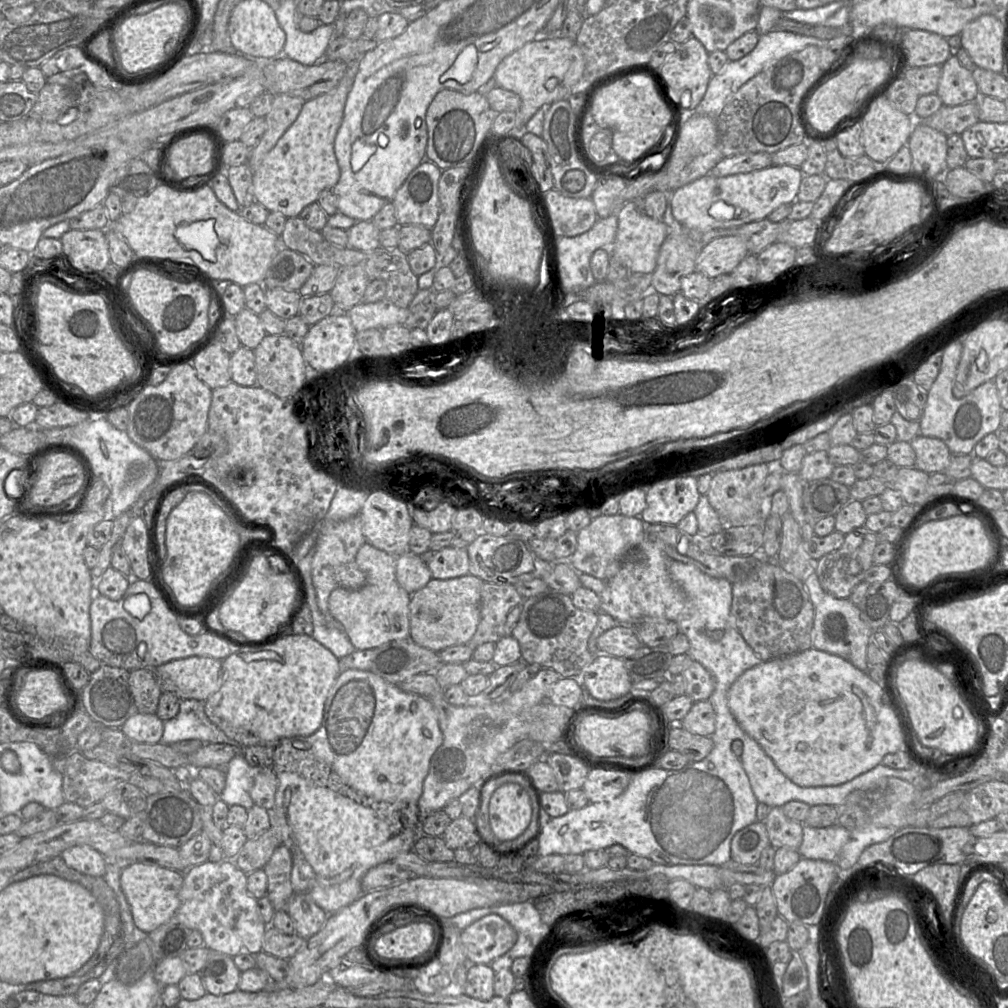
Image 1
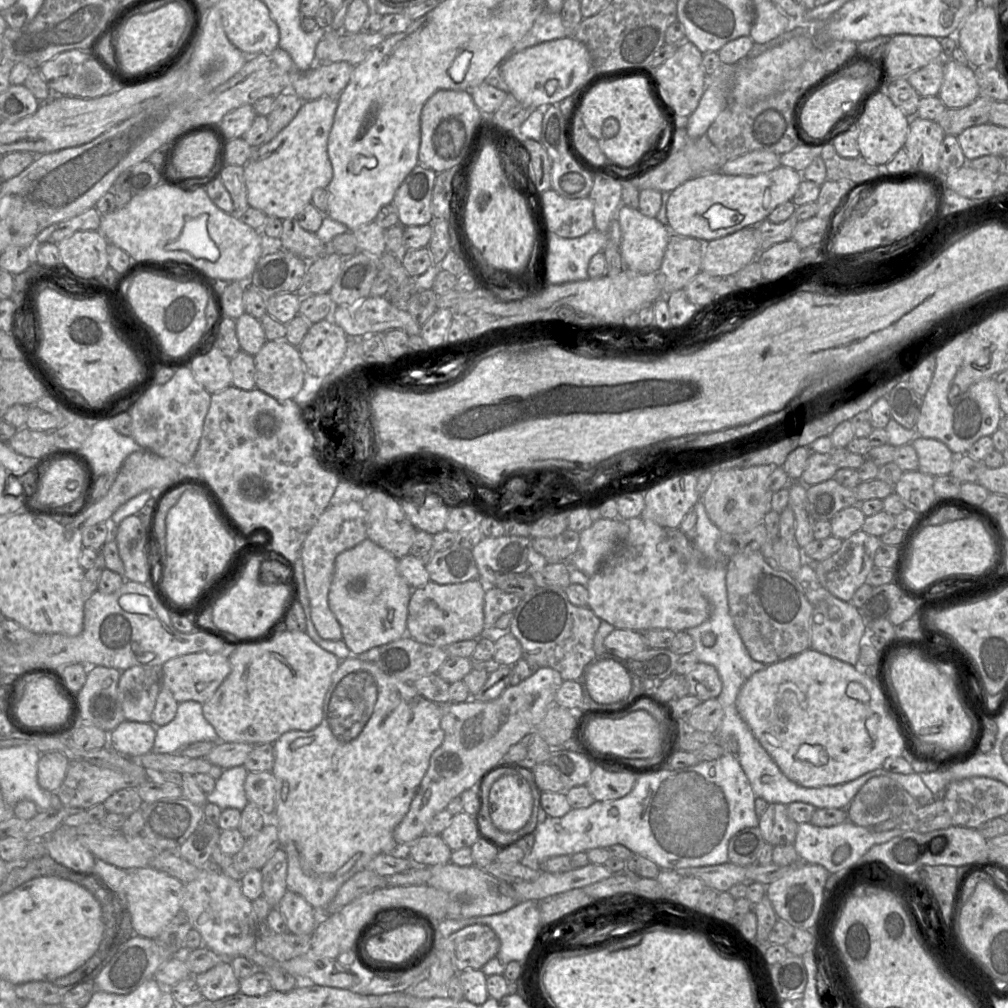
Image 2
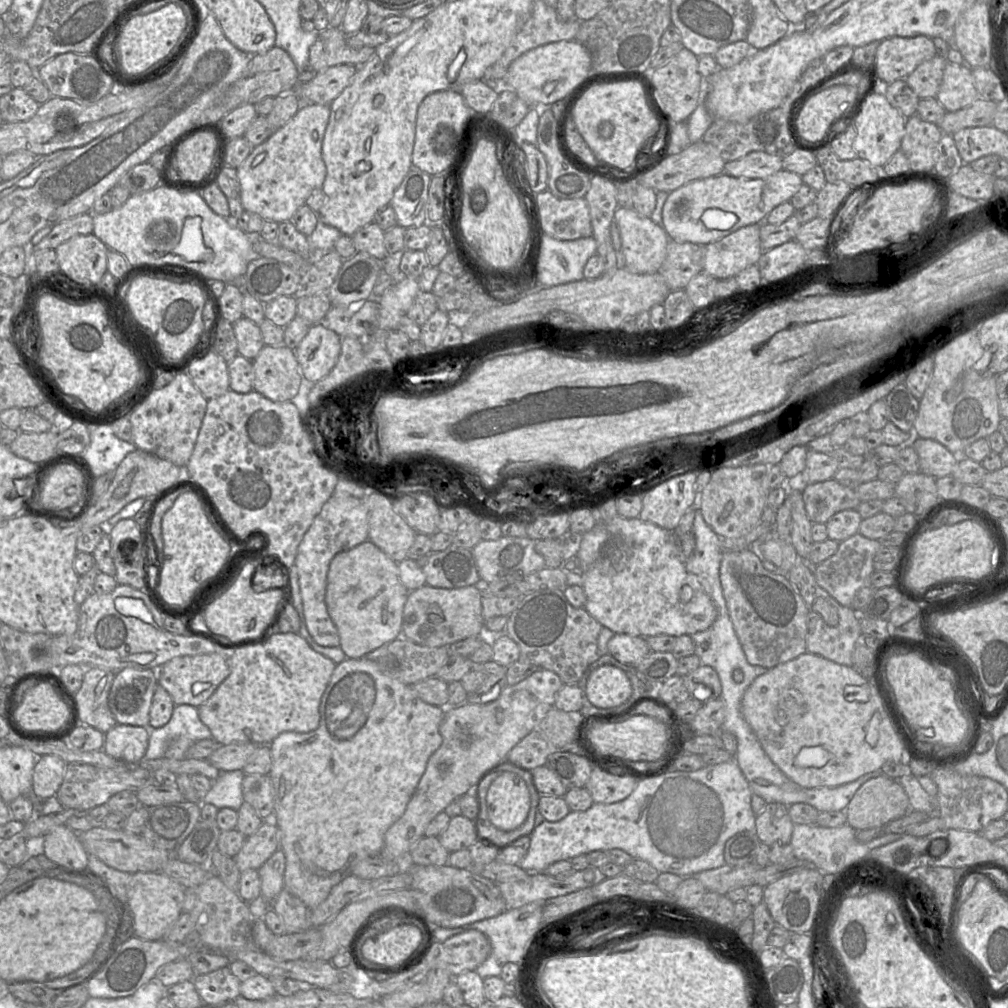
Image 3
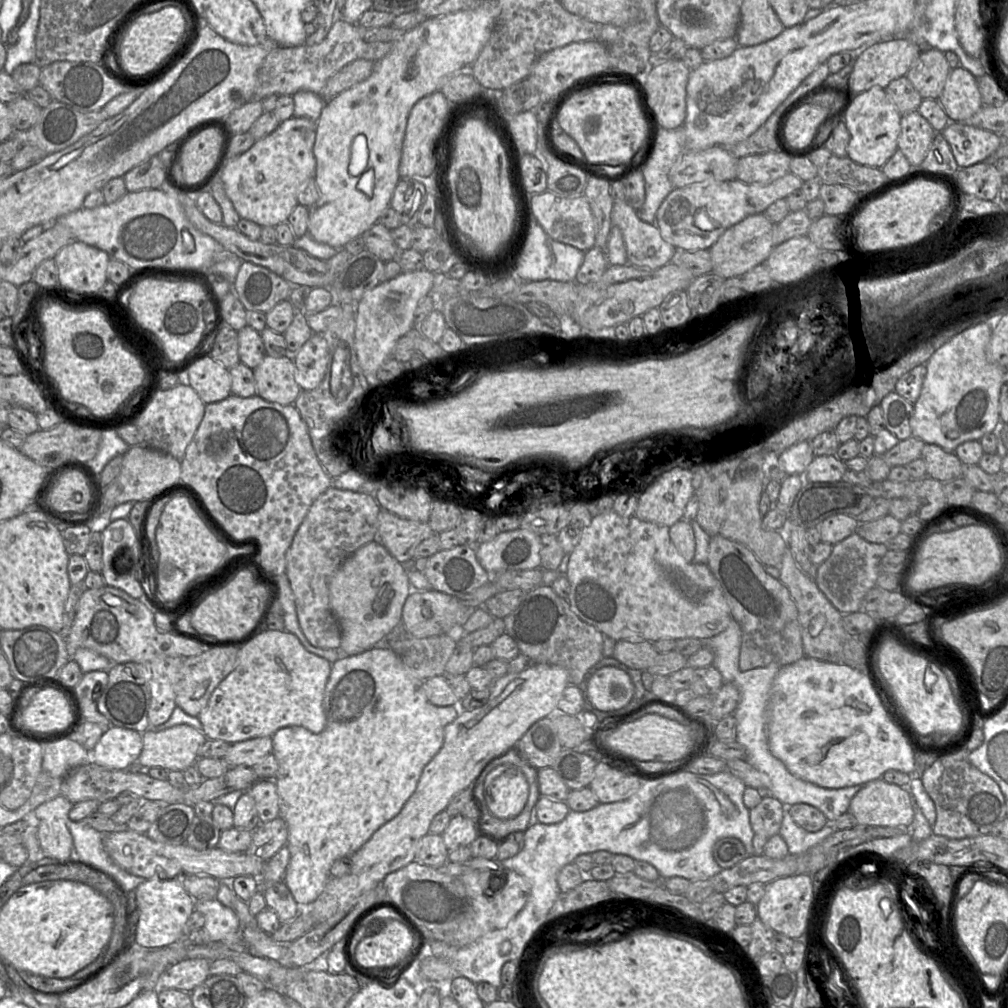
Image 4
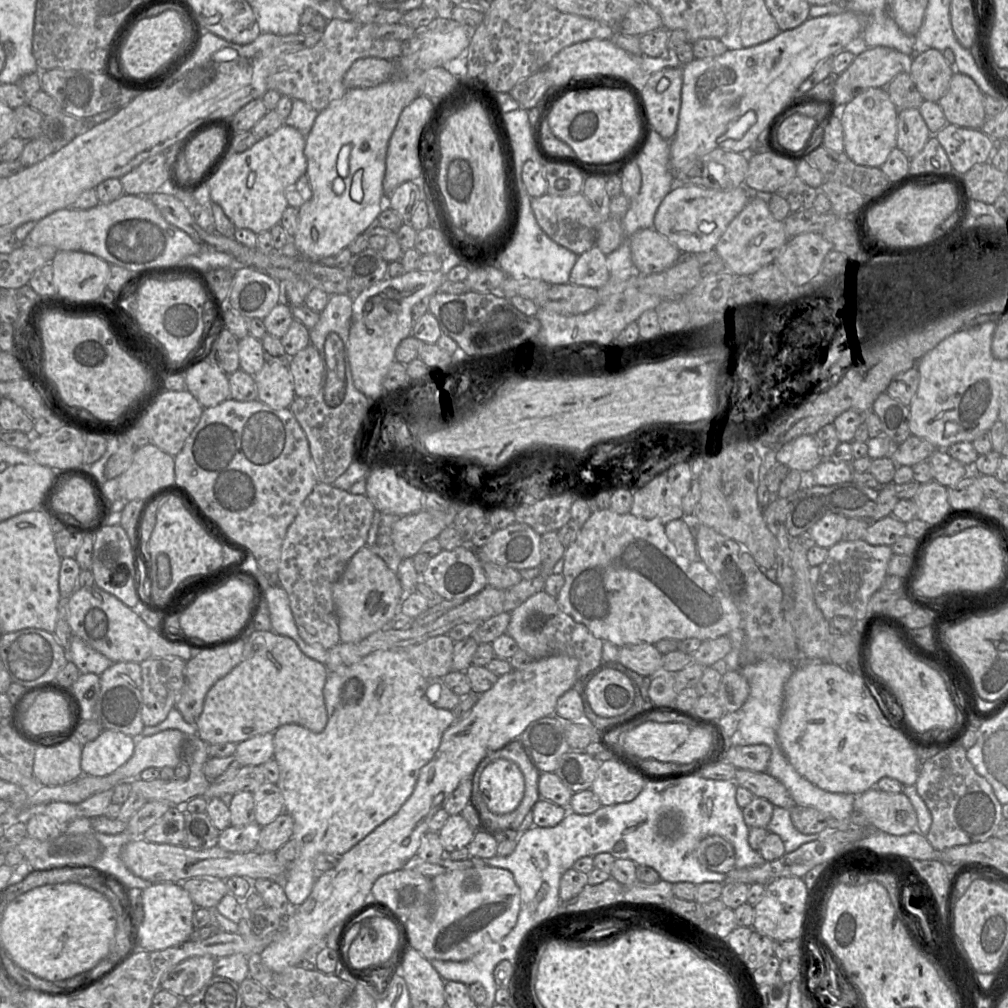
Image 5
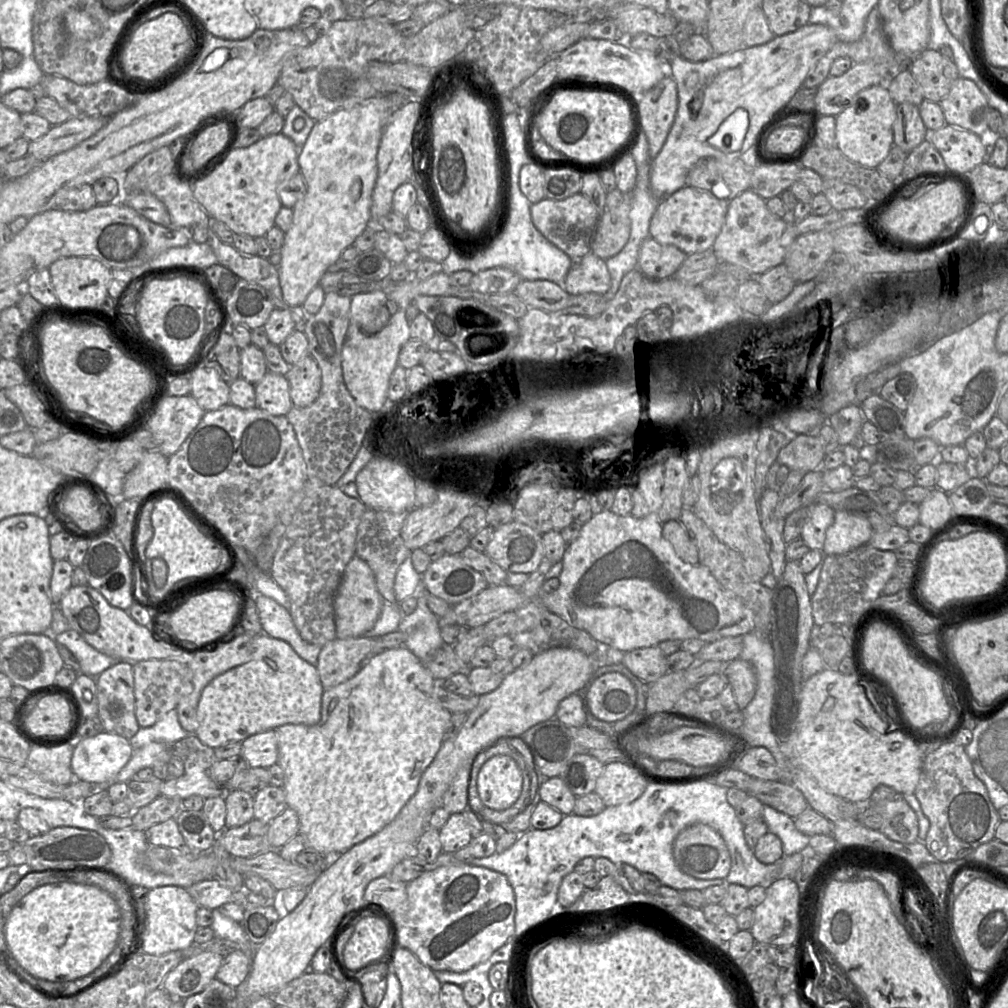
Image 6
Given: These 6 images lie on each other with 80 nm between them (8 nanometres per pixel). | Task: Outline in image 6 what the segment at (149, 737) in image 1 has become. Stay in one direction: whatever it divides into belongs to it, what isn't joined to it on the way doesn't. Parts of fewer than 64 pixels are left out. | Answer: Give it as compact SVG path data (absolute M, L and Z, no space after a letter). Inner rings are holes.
M103 730L74 742L71 769L77 780L105 782L118 774L132 754L129 739Z

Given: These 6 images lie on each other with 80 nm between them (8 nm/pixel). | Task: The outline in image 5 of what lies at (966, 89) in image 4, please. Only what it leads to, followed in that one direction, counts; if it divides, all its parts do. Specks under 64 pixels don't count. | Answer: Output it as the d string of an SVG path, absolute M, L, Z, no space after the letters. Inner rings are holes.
M955 72L945 94L938 101L949 124L960 127L981 129L986 121L984 109L984 93L968 75Z

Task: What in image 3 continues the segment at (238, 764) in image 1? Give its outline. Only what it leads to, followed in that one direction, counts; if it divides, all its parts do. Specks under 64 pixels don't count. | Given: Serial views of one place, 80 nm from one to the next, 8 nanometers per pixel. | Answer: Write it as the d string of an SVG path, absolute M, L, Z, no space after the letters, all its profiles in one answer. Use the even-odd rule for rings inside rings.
M243 770L221 772L201 803L210 803L219 809L231 808L238 811L244 802L242 782L245 775Z

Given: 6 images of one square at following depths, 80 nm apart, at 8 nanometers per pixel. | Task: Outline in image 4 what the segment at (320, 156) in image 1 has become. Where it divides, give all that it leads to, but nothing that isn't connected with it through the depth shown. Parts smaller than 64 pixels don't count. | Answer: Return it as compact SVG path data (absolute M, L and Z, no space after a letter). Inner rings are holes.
M291 118L237 157L229 157L220 178L227 197L240 219L250 220L261 227L276 227L285 223L298 205L297 195L310 179L314 179L316 160L313 153L317 121Z

